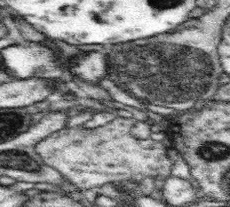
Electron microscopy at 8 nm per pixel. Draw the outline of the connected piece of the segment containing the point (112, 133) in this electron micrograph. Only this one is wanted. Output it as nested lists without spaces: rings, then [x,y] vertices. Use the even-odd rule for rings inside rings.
[[[120,118],[97,129],[79,130],[65,127],[43,138],[35,151],[46,166],[57,170],[71,188],[94,189],[107,183],[139,182],[158,176],[171,178],[174,161],[169,149],[159,140],[137,140],[131,136],[133,121]]]

